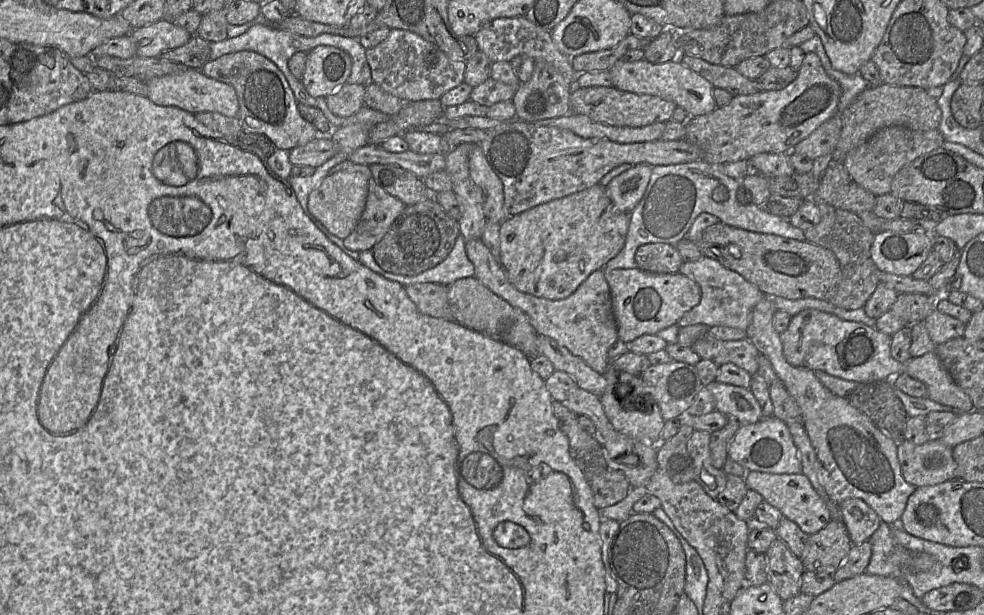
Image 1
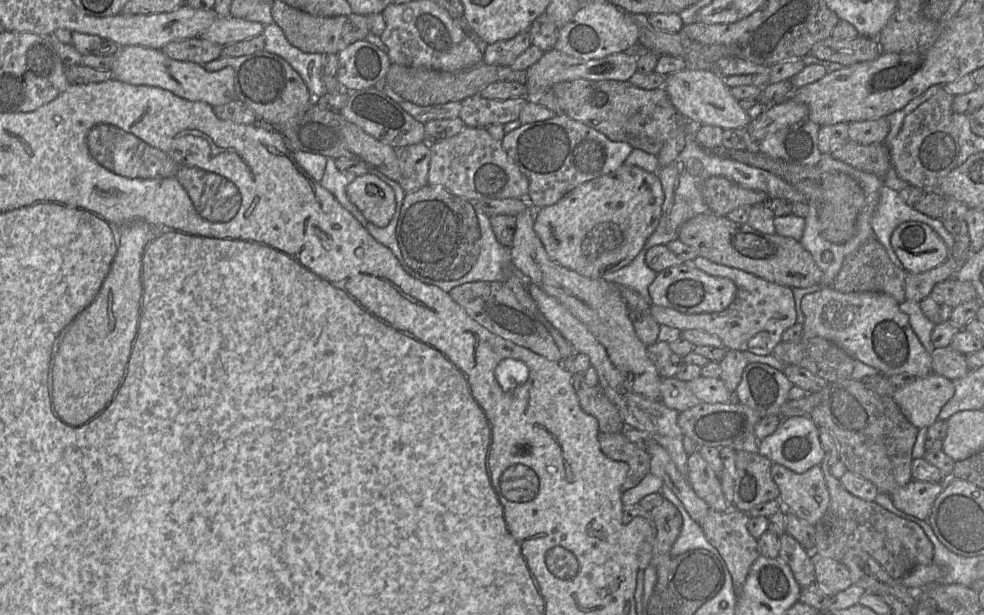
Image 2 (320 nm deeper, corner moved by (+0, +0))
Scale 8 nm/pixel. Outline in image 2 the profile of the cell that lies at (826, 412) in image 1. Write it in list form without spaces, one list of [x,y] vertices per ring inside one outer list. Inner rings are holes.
[[[913,479],[891,493],[890,498],[897,509],[927,521],[933,503],[943,489],[944,485],[940,482],[930,483]]]

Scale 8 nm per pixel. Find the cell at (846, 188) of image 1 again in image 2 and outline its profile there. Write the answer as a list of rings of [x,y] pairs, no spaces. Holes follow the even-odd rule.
[[[847,141],[830,154],[834,159],[857,170],[873,174],[883,181],[891,167],[889,148],[886,143],[862,145]]]

